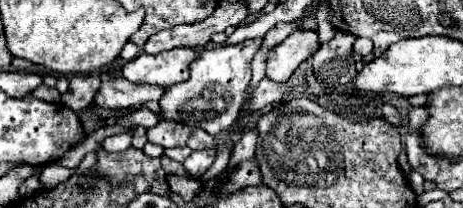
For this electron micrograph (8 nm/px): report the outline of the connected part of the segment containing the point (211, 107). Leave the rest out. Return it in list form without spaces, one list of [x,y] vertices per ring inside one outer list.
[[[261,38],[245,40],[235,46],[223,46],[215,50],[205,50],[197,60],[189,66],[189,80],[175,84],[165,90],[159,100],[161,106],[161,120],[175,120],[187,126],[199,126],[209,134],[217,134],[229,128],[241,110],[245,90],[251,82],[251,60],[255,52],[261,48]]]

